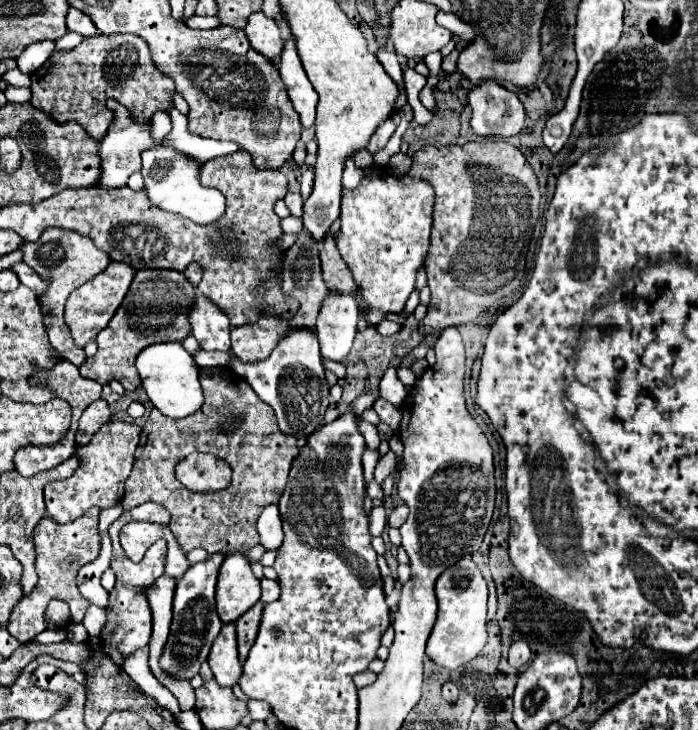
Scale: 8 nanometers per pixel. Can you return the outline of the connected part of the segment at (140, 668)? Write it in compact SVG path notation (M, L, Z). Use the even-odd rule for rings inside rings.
M141 648L137 650L133 656L127 658L127 662L123 664L123 670L139 684L139 688L149 696L153 698L161 708L165 708L167 712L171 714L179 714L179 704L177 704L177 698L163 686L159 684L159 680L153 676L153 672L149 670L149 664L147 664L147 654L149 650L147 648Z

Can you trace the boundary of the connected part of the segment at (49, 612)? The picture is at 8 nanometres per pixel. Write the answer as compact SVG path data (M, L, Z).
M51 600L45 610L45 620L49 630L65 628L69 624L69 606L65 606L63 600Z

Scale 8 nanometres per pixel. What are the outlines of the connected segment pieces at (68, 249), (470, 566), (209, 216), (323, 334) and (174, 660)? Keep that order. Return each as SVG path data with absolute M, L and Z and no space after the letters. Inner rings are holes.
M47 228L37 242L23 242L21 246L23 252L23 262L29 264L39 276L45 276L51 280L51 288L47 292L47 296L41 298L41 312L45 318L45 326L47 326L47 334L49 334L49 342L51 346L69 362L73 362L75 366L81 366L85 362L85 352L81 348L77 348L73 344L73 338L69 334L69 328L63 320L63 308L65 308L65 300L67 296L79 288L81 284L85 284L87 280L91 280L93 276L97 276L99 272L103 272L109 264L109 258L105 252L101 252L87 236L81 236L77 232L61 232L61 228Z
M461 560L437 578L435 592L439 612L433 632L427 640L427 656L439 666L455 670L473 660L487 642L487 582L473 560Z
M163 146L149 148L147 152L141 152L141 160L143 160L141 174L145 178L147 196L159 208L181 214L181 216L185 216L185 218L189 218L201 226L213 224L225 214L225 196L219 190L205 188L199 184L201 164L181 156L179 152L175 152L171 148L163 148Z
M327 292L315 326L323 358L341 362L349 354L357 332L357 314L359 308L353 296Z
M223 554L209 556L205 562L191 566L177 582L175 598L173 598L171 634L161 656L161 668L177 678L191 680L199 672L201 664L209 656L213 640L219 636L219 630L223 626L215 608L215 584L217 584L217 572L223 558L225 558Z

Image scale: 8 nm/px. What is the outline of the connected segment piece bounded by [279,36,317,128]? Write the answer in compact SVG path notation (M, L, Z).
M293 36L285 40L281 60L279 60L279 74L283 84L287 86L289 100L297 114L301 116L303 128L311 128L315 124L315 106L317 106L317 92L315 92L309 78L305 76L303 64L297 56L297 46Z

